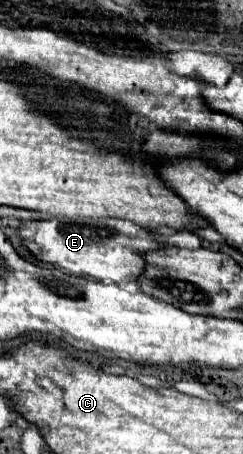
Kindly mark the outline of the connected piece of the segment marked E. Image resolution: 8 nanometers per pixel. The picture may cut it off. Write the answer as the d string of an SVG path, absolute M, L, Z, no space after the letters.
M51 217L23 225L23 245L37 257L37 261L65 269L73 275L89 275L93 279L109 279L117 285L133 283L143 277L147 265L145 255L151 249L167 249L165 241L157 239L155 231L137 227L125 219L83 219L83 217Z

